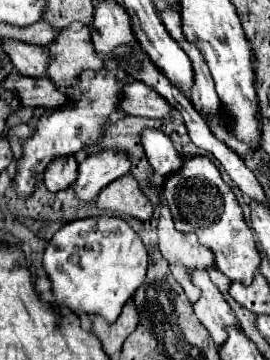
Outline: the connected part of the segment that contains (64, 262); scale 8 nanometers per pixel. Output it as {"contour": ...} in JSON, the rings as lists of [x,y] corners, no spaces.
{"contour":[[[98,216],[98,218],[84,218],[64,224],[50,240],[44,252],[44,270],[52,282],[52,294],[54,294],[54,308],[68,308],[72,314],[90,314],[100,316],[108,324],[118,318],[122,312],[122,306],[130,300],[130,296],[138,290],[138,286],[146,278],[148,268],[148,252],[138,238],[138,234],[116,216]]]}

